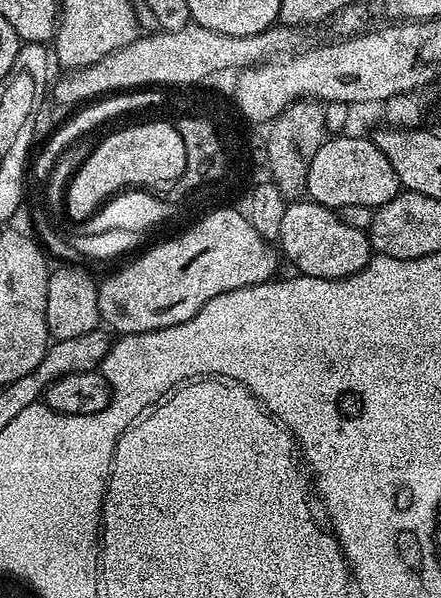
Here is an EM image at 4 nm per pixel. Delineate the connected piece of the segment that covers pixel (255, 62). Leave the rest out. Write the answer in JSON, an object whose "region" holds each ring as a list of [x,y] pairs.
{"region":[[[276,24],[265,32],[253,36],[229,36],[225,32],[213,32],[213,28],[189,25],[180,30],[159,30],[158,33],[144,33],[129,44],[109,52],[97,64],[82,66],[80,70],[67,70],[50,87],[51,94],[59,106],[78,107],[116,92],[135,92],[140,82],[165,88],[168,81],[184,82],[201,80],[203,74],[222,66],[247,69],[269,62],[280,56],[298,51],[300,31],[294,26]]]}

